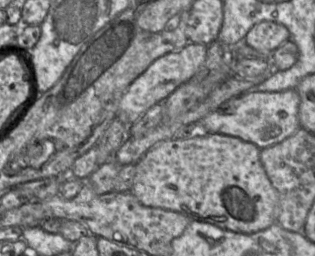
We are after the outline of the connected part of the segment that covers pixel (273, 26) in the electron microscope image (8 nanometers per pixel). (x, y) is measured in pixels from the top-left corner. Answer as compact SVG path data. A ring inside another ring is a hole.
M263 21L248 31L244 42L260 52L273 52L289 39L290 32L284 25Z

